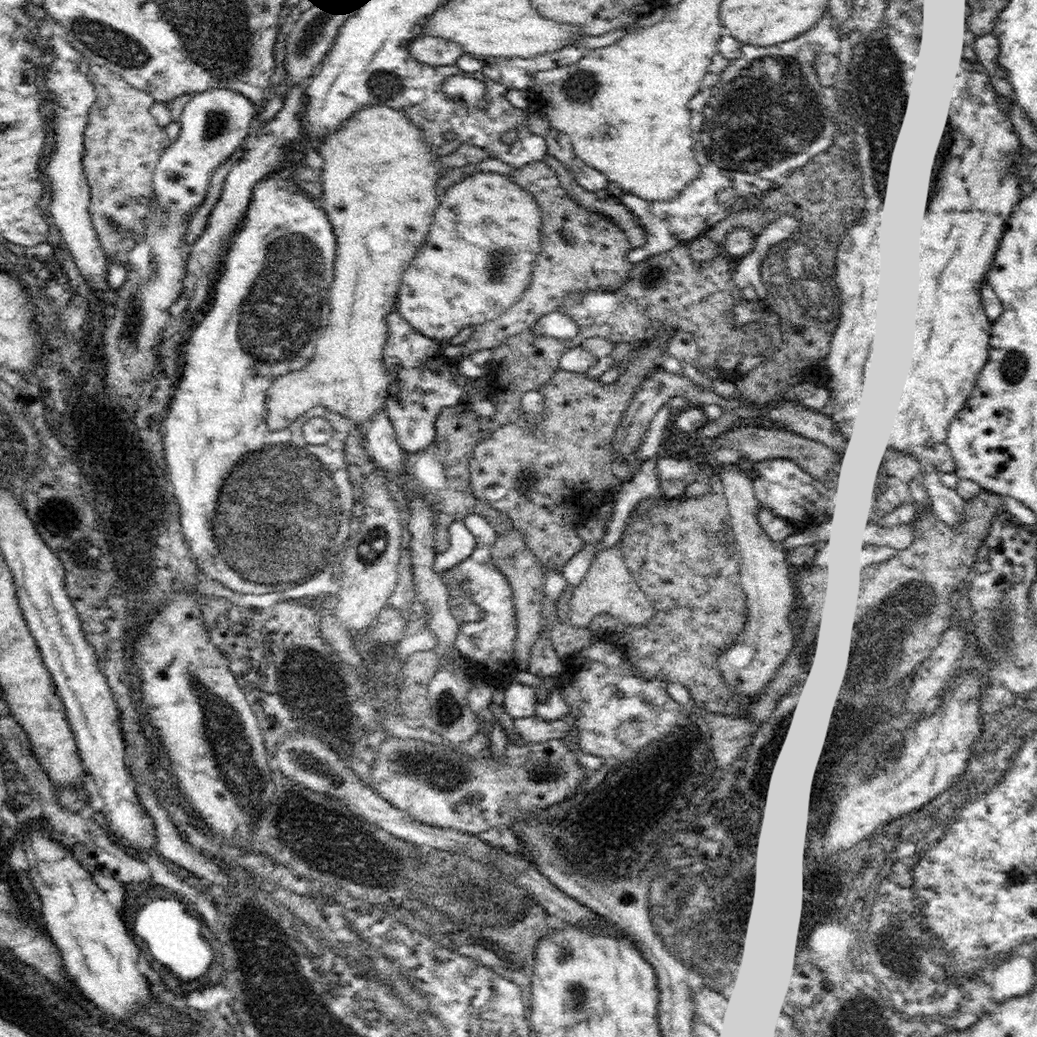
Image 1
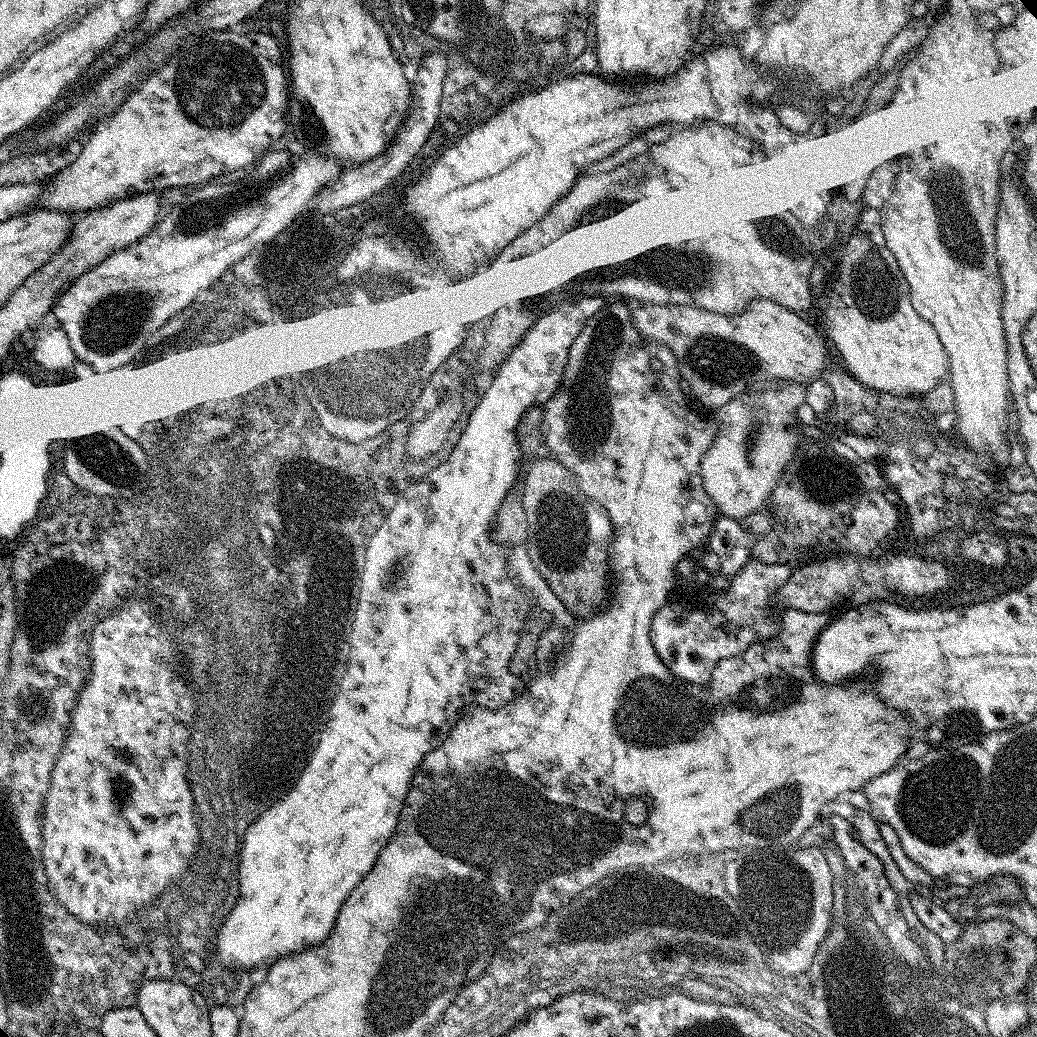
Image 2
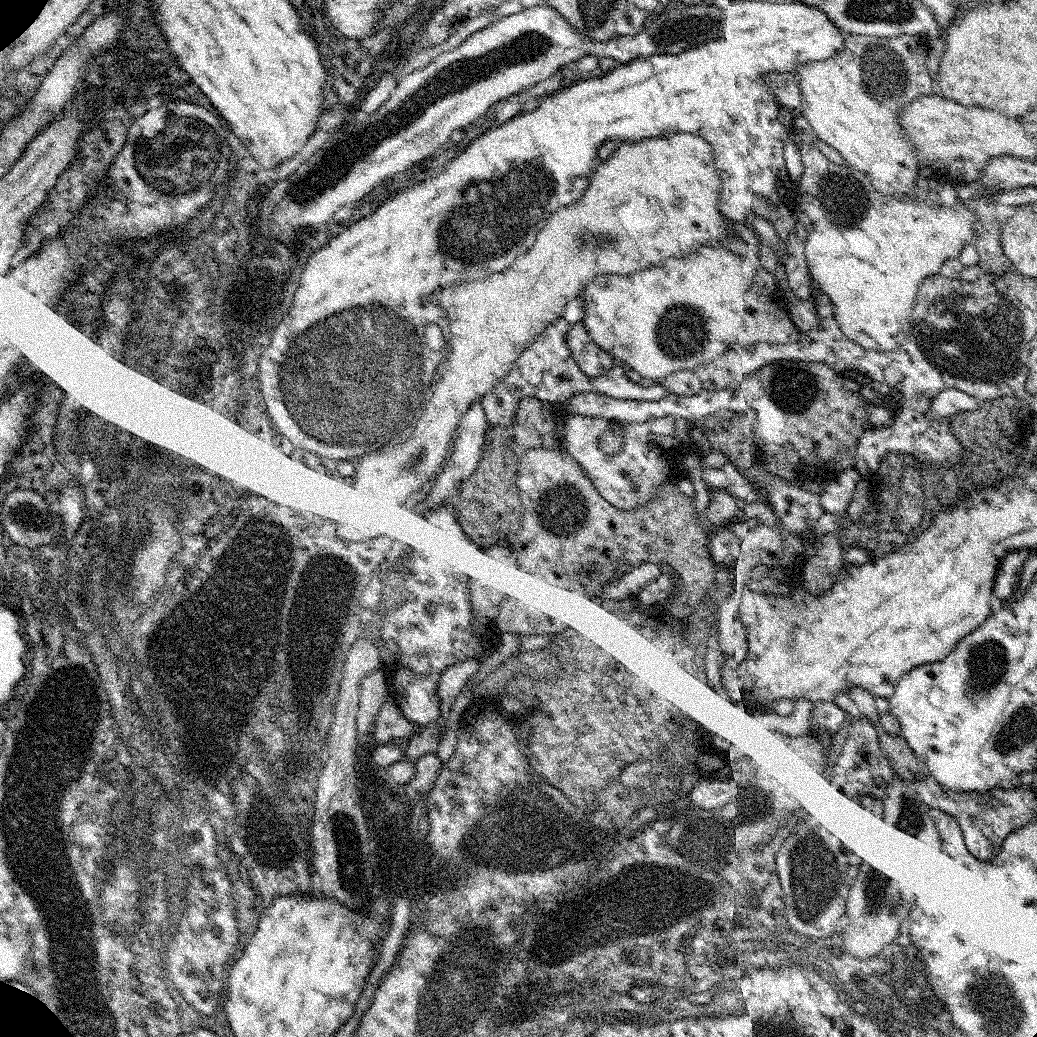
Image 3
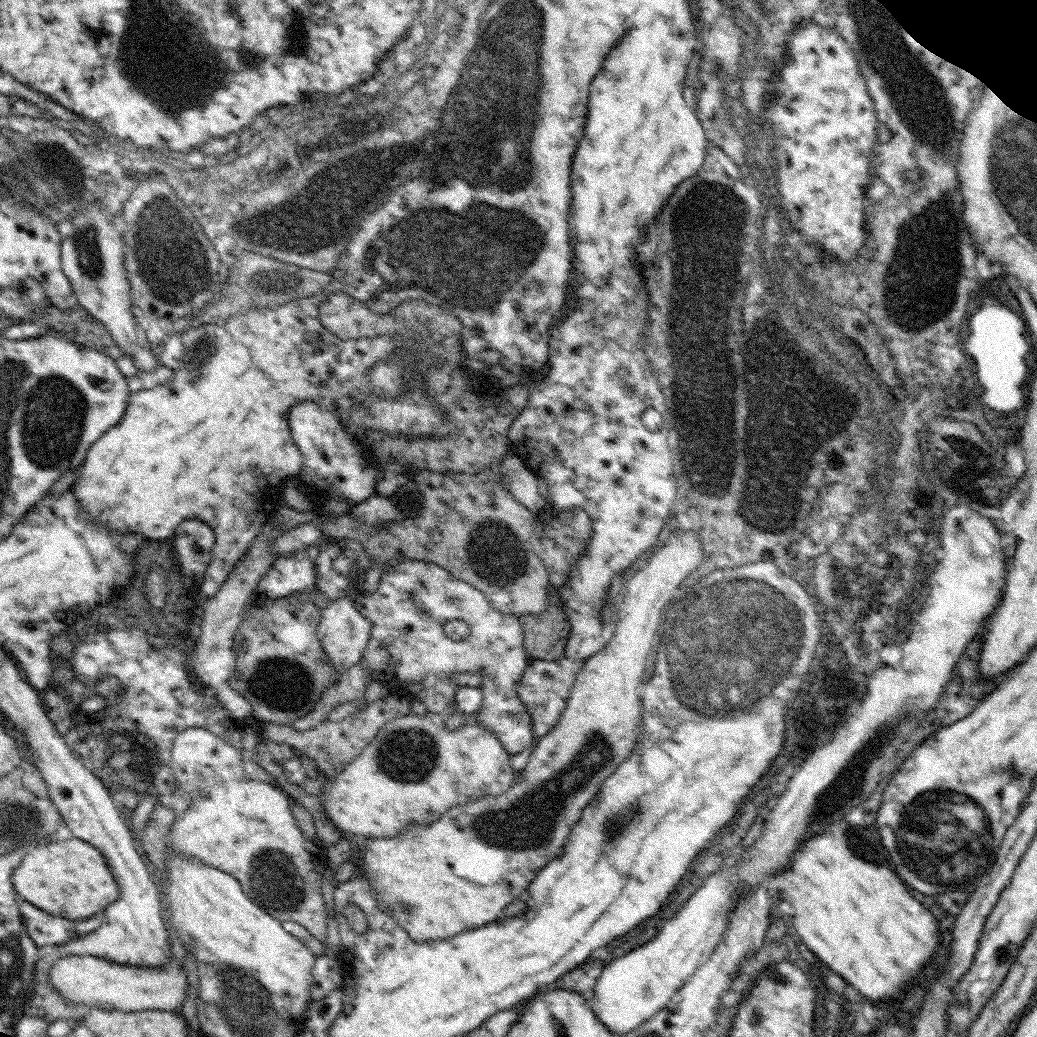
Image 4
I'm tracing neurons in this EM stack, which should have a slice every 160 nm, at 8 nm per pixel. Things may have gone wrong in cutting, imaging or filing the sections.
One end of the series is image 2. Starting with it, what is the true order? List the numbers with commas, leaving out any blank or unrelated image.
2, 4, 3, 1

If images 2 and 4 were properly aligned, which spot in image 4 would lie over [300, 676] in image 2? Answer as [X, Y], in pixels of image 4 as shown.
[700, 331]

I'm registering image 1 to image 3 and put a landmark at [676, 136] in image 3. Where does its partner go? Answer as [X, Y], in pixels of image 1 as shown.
[371, 120]

